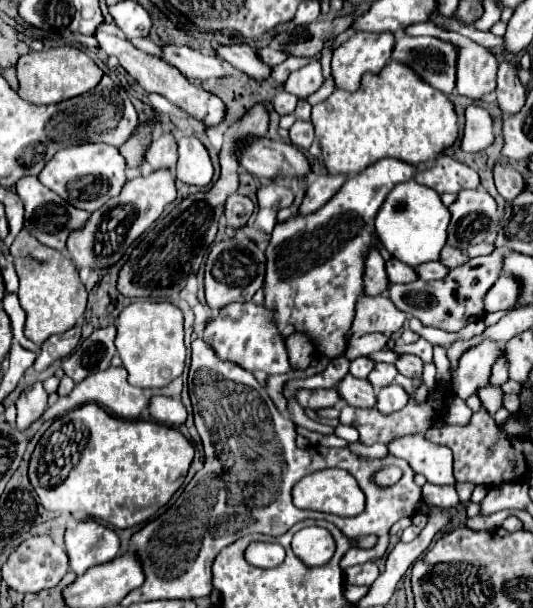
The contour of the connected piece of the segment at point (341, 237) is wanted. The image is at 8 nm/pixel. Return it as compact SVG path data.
M382 159L358 173L358 177L350 177L342 185L342 189L316 213L290 217L286 223L278 223L272 231L272 239L266 247L266 307L276 311L278 323L292 323L296 331L308 335L308 339L316 345L318 353L334 359L346 349L346 331L354 319L356 299L362 295L362 275L364 275L364 255L372 243L374 235L374 217L386 199L386 195L404 181L410 181L416 173L416 167L398 161L398 159Z

